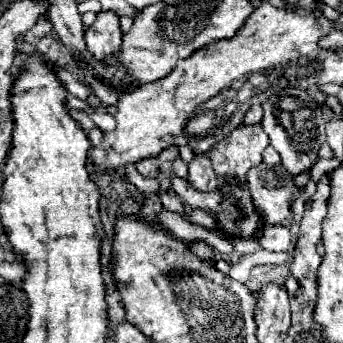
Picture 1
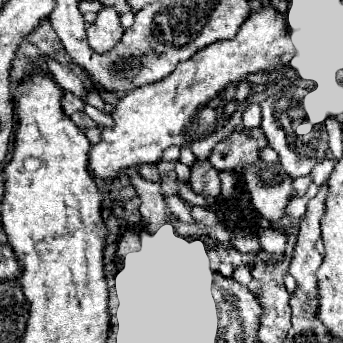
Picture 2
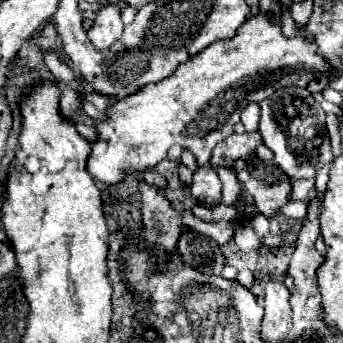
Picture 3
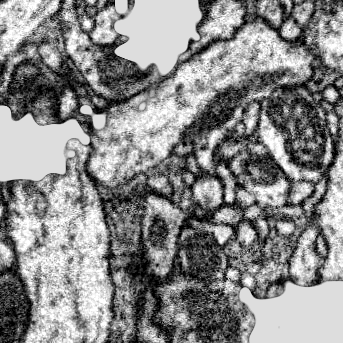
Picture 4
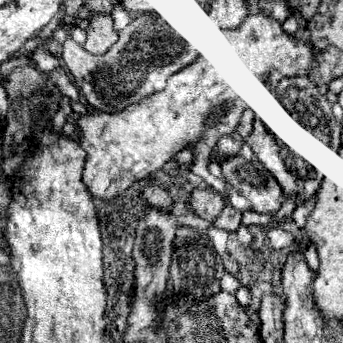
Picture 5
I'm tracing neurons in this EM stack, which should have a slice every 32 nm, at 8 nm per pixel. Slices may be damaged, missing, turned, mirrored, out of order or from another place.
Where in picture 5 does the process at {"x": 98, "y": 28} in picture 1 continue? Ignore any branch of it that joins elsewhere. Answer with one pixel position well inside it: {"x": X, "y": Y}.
{"x": 102, "y": 35}

